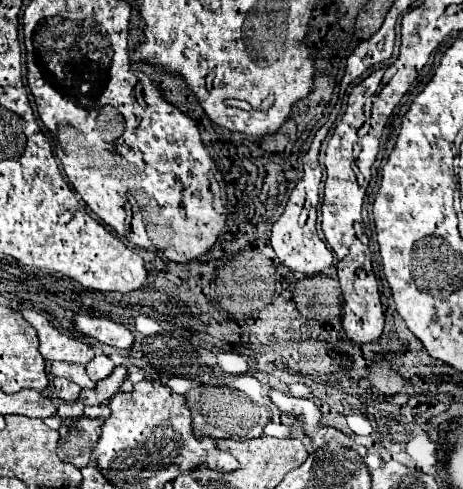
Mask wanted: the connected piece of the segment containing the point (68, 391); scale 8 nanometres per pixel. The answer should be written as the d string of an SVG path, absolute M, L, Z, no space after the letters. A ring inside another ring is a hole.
M55 378L53 380L55 384L55 390L57 390L57 396L65 402L77 402L79 400L79 392L81 392L81 386L77 386L75 382L67 380L67 378Z

